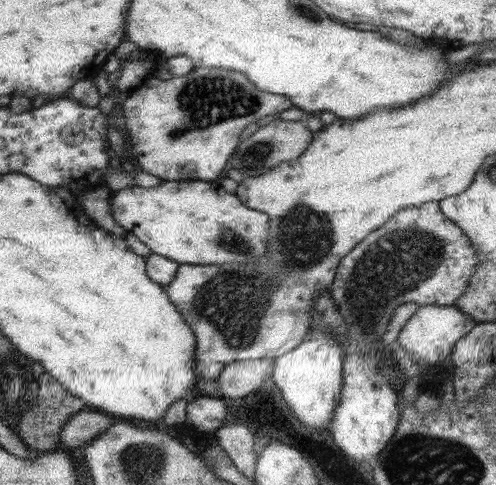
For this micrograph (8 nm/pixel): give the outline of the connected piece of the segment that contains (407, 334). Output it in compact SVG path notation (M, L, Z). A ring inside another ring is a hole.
M420 306L415 310L399 331L395 342L403 348L409 355L417 360L421 365L443 366L446 364L454 342L467 334L472 326L475 326L474 320L461 313L453 306Z

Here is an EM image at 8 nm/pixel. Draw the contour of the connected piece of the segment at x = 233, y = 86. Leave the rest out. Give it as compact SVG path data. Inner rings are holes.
M192 67L179 78L159 79L155 86L143 82L143 86L130 90L122 103L122 113L133 152L130 157L139 171L162 181L211 182L223 172L247 124L291 107L287 97L257 90L239 72ZM201 114L203 128L199 126Z

